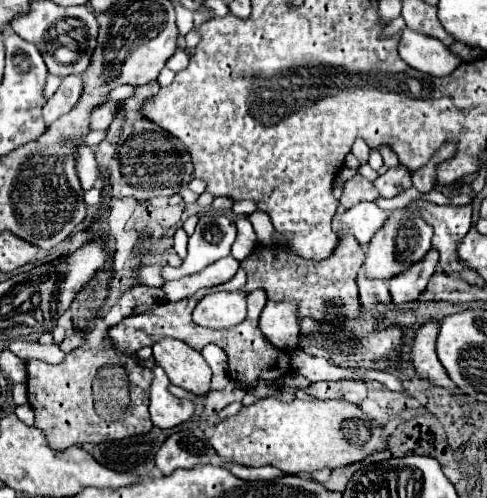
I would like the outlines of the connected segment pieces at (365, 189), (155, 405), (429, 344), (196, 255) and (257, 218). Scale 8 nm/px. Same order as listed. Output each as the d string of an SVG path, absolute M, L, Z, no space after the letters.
M360 173L356 177L352 177L350 181L344 183L344 193L342 193L342 199L340 203L348 209L360 201L374 201L378 197L378 191L374 187L372 181L364 179Z
M154 367L154 381L150 391L150 415L158 429L172 429L194 415L194 403L178 399L168 391L168 377L162 367Z
M428 321L418 329L418 335L414 339L414 351L412 351L412 363L416 367L416 373L422 375L422 379L446 387L446 389L456 389L450 377L446 375L442 363L438 361L436 355L436 337L438 337L438 323Z
M204 215L188 241L188 257L182 267L166 265L162 268L163 278L167 281L192 275L208 267L210 263L228 257L230 247L236 239L236 225L228 217Z
M254 211L250 217L250 223L258 235L258 243L262 247L268 247L268 245L274 245L274 227L272 227L272 221L266 213L260 213L260 211Z

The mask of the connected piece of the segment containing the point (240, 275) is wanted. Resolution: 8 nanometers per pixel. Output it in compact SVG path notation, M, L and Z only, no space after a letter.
M240 267L238 273L234 275L234 279L228 281L228 283L224 283L220 289L222 289L222 291L228 291L228 289L242 289L244 285L246 285L246 271Z

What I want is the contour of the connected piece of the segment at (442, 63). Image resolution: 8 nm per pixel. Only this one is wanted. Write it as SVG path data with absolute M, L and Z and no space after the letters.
M408 27L402 31L398 53L410 67L434 77L446 77L462 63L462 59L442 41L416 35L416 31L410 31Z

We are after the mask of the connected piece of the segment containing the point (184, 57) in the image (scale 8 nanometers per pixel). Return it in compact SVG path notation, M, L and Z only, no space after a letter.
M178 49L178 51L168 59L166 67L168 67L170 71L178 73L178 71L182 71L182 69L188 65L188 59L190 59L190 55L188 55L186 51L180 51L180 49Z

